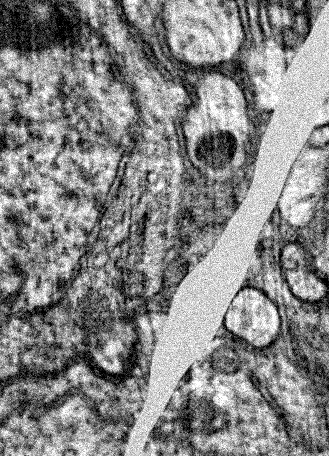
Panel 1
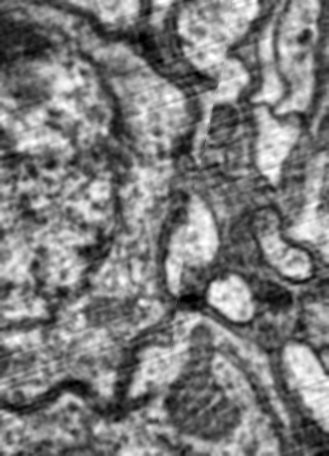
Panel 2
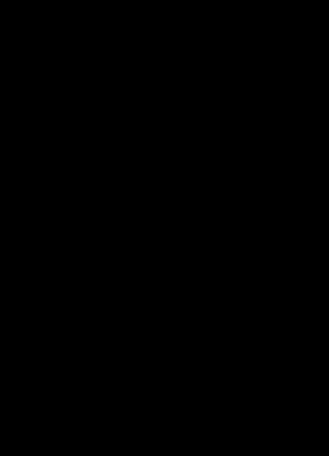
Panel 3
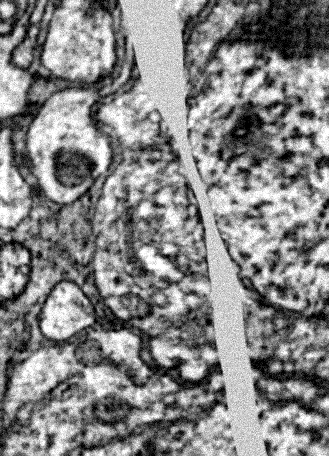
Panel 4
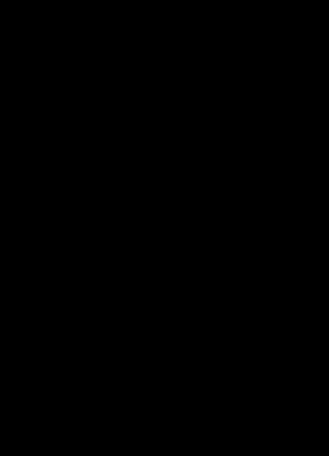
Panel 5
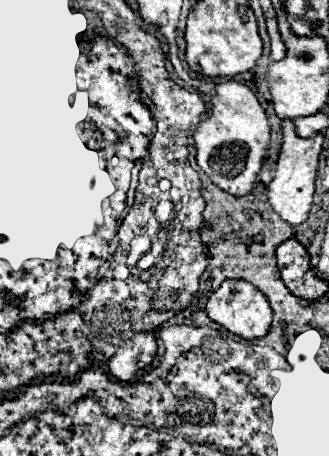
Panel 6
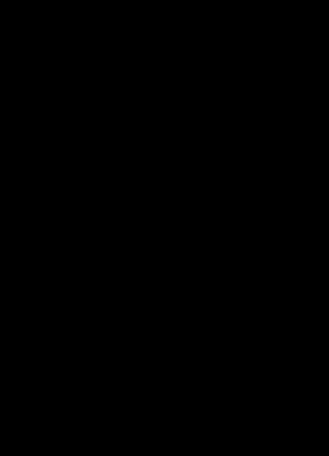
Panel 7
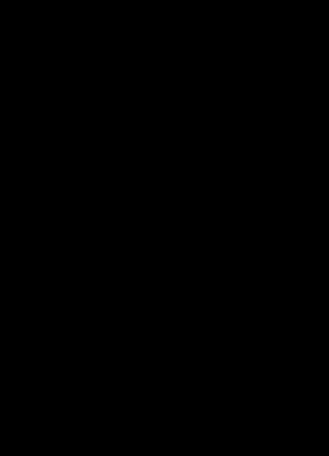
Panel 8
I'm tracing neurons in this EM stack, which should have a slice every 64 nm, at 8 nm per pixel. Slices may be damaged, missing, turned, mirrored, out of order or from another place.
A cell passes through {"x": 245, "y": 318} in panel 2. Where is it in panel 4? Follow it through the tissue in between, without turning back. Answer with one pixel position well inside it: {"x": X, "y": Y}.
{"x": 67, "y": 309}

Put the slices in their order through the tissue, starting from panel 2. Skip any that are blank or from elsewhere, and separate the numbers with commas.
2, 1, 6, 4

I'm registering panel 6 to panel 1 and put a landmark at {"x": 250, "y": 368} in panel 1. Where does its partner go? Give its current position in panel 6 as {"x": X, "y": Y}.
{"x": 235, "y": 360}

